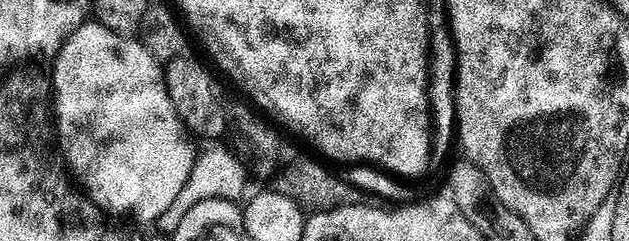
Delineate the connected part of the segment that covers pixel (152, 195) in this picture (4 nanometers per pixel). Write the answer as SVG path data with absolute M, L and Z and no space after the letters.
M100 21L80 23L56 48L55 54L57 54L57 60L53 63L53 75L51 74L51 91L55 96L55 139L63 152L64 162L71 168L76 182L80 184L85 194L106 212L118 211L121 215L146 215L149 221L157 220L165 212L167 205L171 205L171 201L175 201L179 189L183 189L183 181L187 181L195 158L195 150L193 151L192 145L189 144L190 132L186 131L185 124L175 113L175 105L171 105L165 77L164 74L161 74L162 62L149 53L140 38L113 31Z

